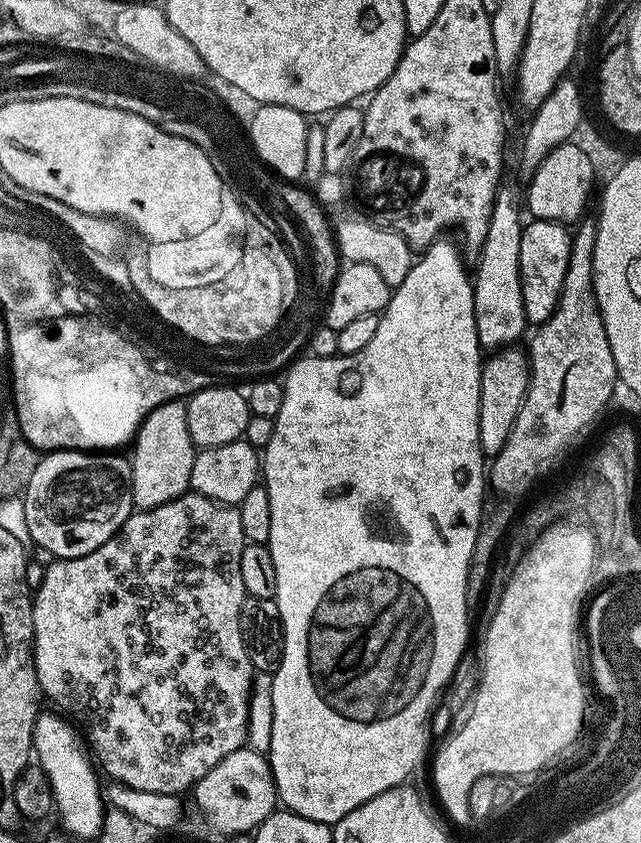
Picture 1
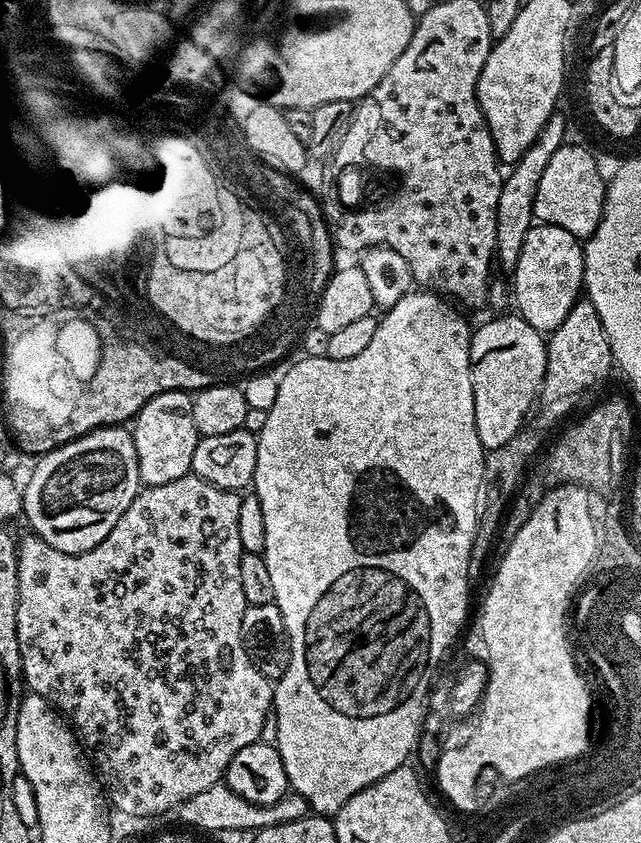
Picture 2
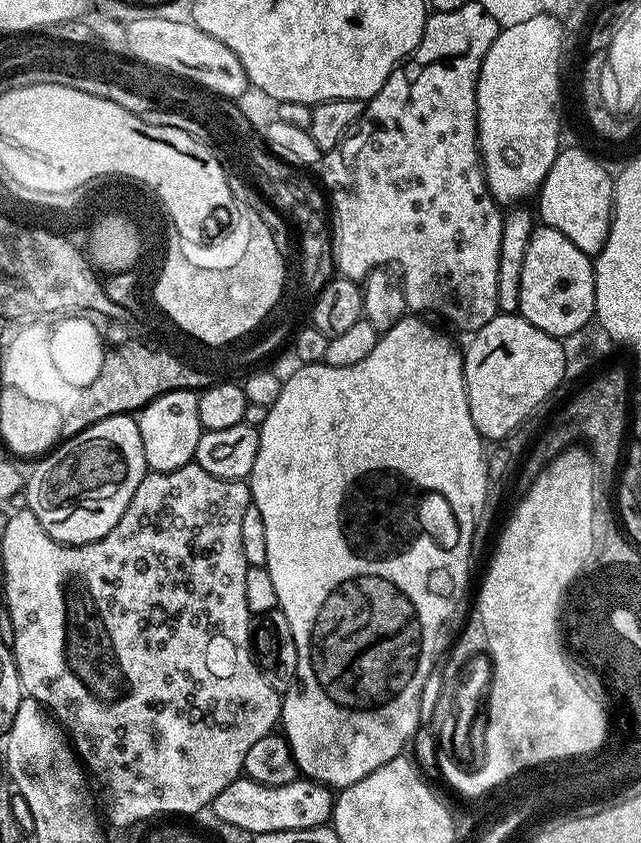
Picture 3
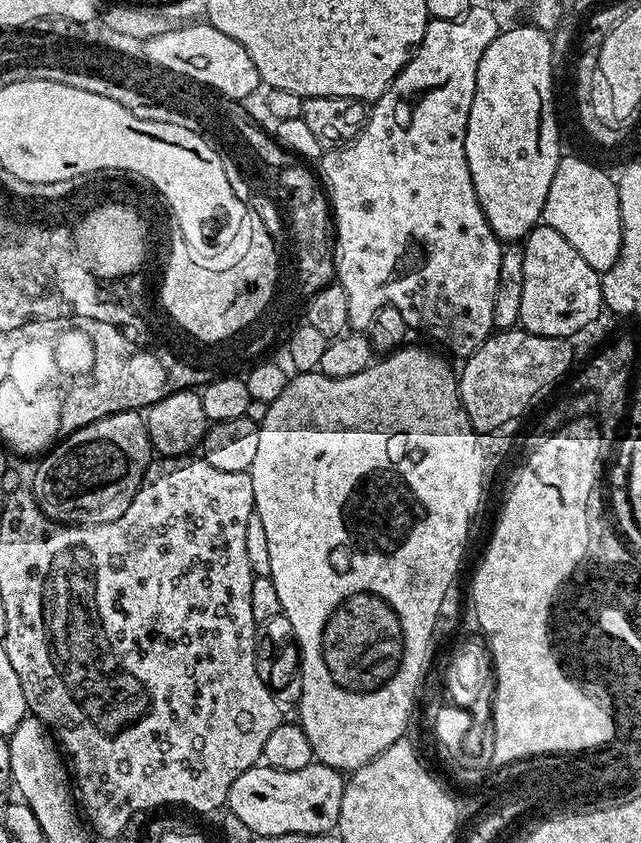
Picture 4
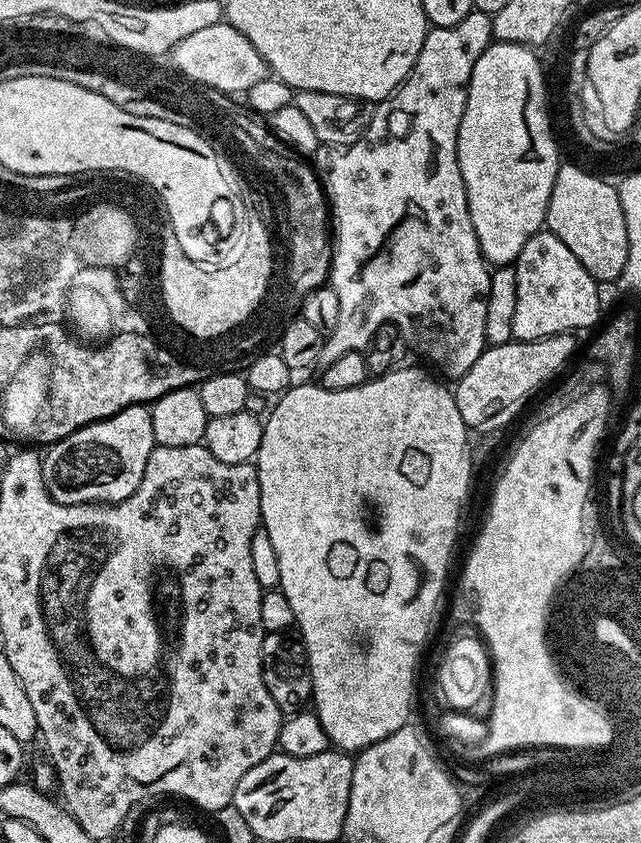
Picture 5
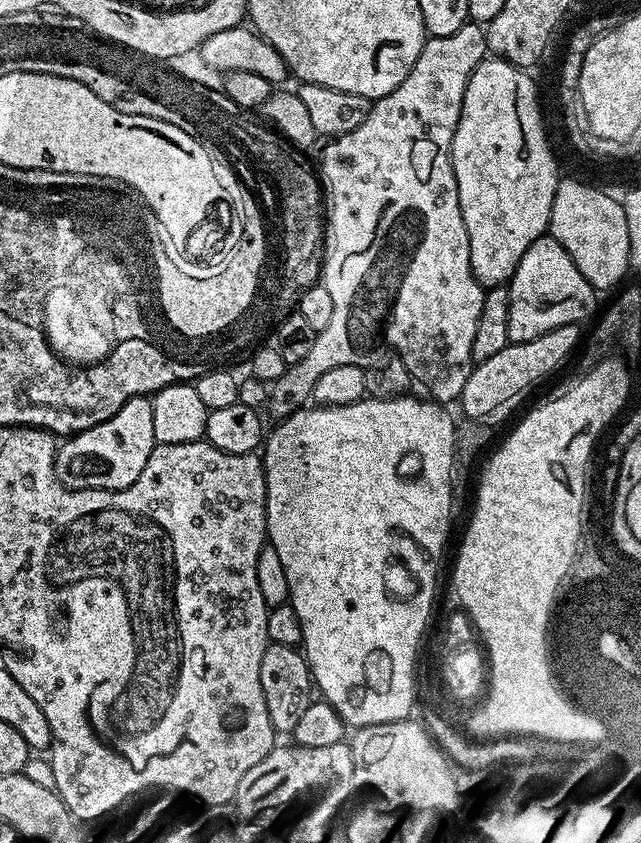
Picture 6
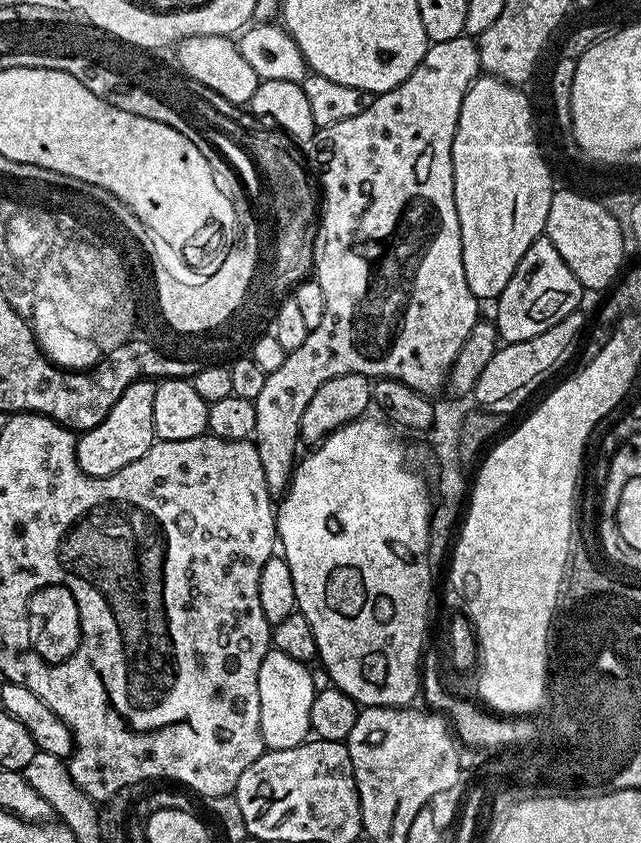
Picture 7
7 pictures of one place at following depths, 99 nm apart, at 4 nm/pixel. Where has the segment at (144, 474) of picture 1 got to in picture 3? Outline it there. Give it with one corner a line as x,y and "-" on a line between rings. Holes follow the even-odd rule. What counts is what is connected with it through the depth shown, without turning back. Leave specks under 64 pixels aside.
195,391
164,392
139,409
136,425
142,434
142,450
149,469
169,472
193,463
202,431
198,418
198,395

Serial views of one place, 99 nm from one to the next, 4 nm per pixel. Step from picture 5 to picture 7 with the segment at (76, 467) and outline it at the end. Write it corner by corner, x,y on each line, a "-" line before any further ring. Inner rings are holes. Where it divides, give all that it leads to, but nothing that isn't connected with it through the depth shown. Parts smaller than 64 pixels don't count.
139,380
131,384
114,402
110,414
98,426
87,429
76,441
76,461
80,469
87,476
109,476
122,466
130,466
154,442
154,394
156,393
156,384
151,380

